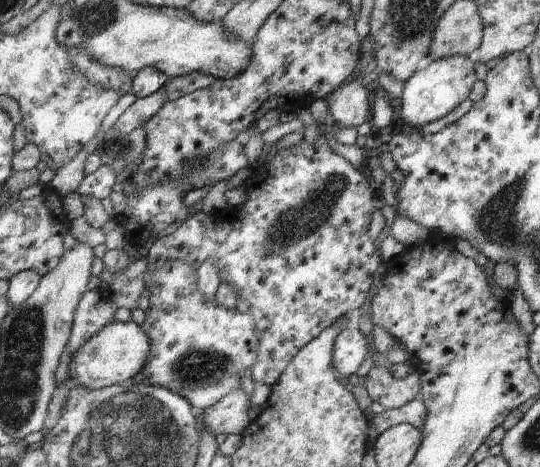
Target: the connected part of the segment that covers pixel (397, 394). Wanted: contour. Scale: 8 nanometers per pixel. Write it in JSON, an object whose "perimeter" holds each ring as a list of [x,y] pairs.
{"perimeter":[[[374,362],[363,381],[371,402],[377,402],[383,410],[397,409],[418,397],[419,376],[414,372],[398,379],[389,369]]]}

